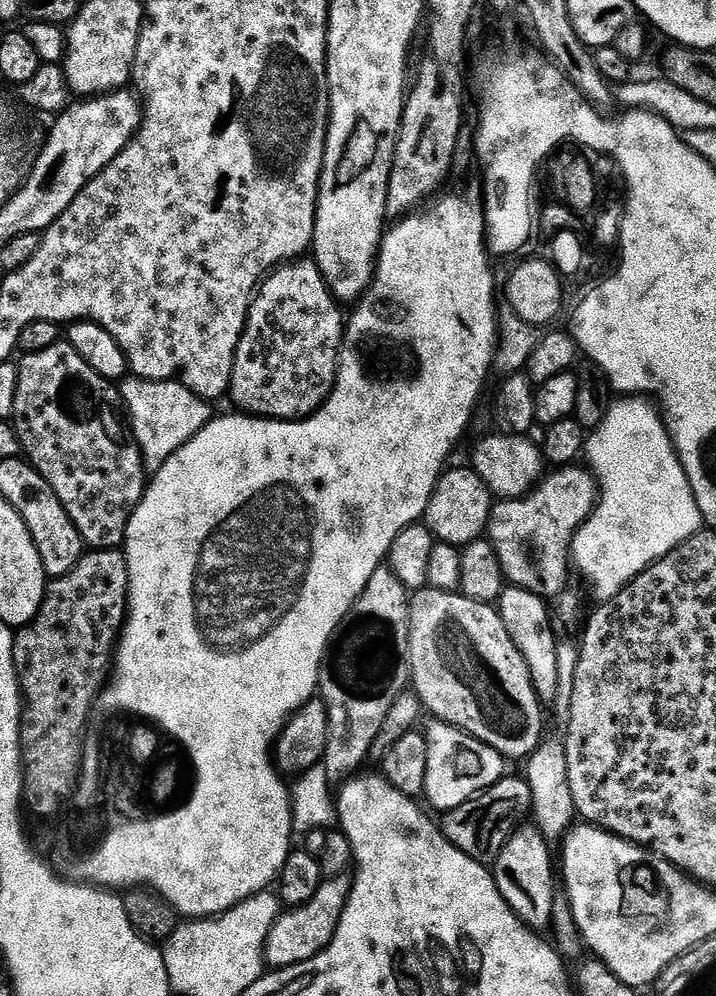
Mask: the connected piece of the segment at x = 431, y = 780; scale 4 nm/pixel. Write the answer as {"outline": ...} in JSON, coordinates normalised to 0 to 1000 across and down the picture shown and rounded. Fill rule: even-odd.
{"outline":[[[603,725],[594,740],[594,768],[591,780],[591,800],[599,807],[616,815],[627,815],[649,804],[670,798],[684,788],[693,787],[707,777],[707,763],[687,751],[670,752],[673,755],[648,749],[640,745],[628,745],[623,739],[631,737],[631,728],[619,725]]]}

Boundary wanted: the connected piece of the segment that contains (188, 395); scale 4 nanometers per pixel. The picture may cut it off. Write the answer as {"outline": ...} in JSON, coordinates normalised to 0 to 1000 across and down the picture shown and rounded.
{"outline":[[[194,380],[175,381],[168,387],[179,412],[179,428],[197,458],[212,468],[229,464],[253,450],[265,439],[297,421],[295,407],[250,383],[212,383]]]}

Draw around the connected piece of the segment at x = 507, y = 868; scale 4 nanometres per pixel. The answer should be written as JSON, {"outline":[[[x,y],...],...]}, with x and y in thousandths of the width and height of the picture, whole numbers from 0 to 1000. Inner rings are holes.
{"outline":[[[728,828],[693,857],[687,868],[689,884],[693,893],[728,929],[742,934],[756,934],[770,929],[777,902],[771,888],[768,855],[761,838],[747,828]]]}

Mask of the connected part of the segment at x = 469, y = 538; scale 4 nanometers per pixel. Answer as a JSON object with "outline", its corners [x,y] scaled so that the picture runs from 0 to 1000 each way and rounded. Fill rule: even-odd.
{"outline":[[[658,469],[622,473],[609,483],[598,507],[589,519],[599,534],[616,546],[659,546],[670,537],[677,537],[684,526],[690,498],[680,487],[665,478]]]}

